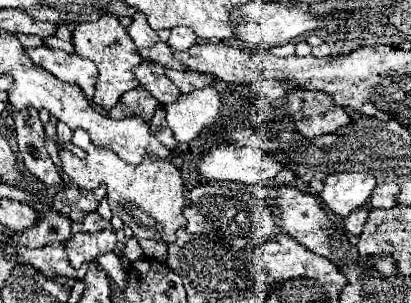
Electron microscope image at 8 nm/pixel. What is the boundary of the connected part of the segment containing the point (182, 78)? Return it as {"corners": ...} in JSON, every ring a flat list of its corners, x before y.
{"corners":[[166,69,166,77,178,87,180,93,192,93,196,89,202,89,204,85,210,85,214,77,208,77,204,73,190,73,190,71,174,71]]}

